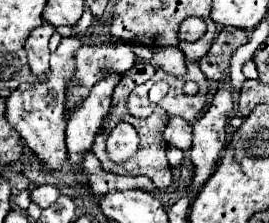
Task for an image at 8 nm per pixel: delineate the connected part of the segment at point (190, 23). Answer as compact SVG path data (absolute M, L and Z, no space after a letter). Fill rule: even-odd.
M190 17L180 25L178 37L180 41L196 41L204 33L204 21L198 17Z

